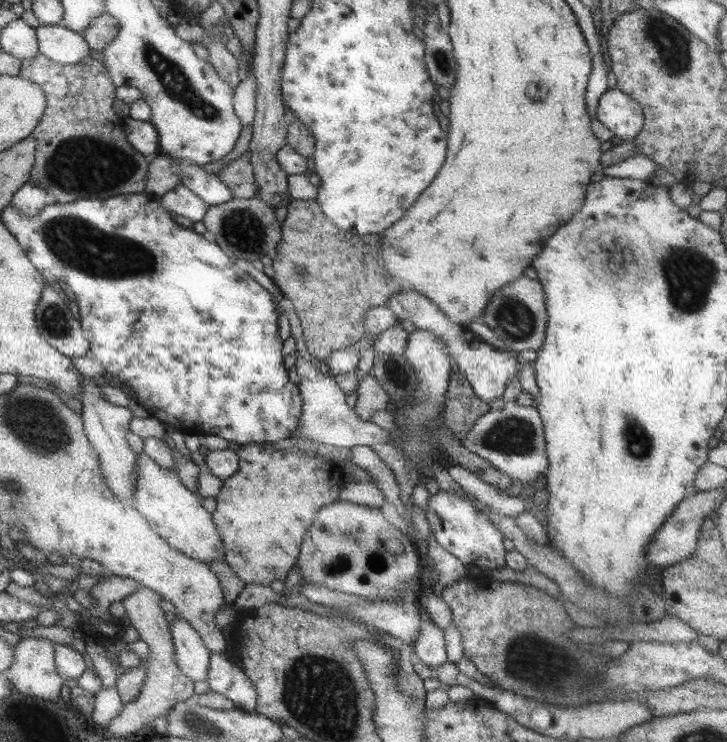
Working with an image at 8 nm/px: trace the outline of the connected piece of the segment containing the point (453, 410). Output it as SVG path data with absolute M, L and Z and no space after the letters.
M458 370L452 372L445 392L444 421L448 429L462 440L476 420L490 411L488 402L480 400L466 377Z

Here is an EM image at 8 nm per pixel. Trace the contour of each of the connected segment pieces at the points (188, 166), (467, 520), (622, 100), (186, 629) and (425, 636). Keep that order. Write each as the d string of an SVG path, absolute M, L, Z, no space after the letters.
M181 158L172 159L173 170L179 176L180 182L188 190L197 194L208 206L224 205L230 202L231 190L215 175L208 173L192 161L182 160Z
M439 491L429 496L425 517L429 522L434 540L446 552L450 552L464 565L479 566L488 571L507 566L504 534L478 507L464 495Z
M608 89L600 97L595 118L624 141L632 140L644 126L643 109L620 89Z
M178 612L169 629L175 646L175 659L179 669L193 683L207 680L211 650L206 648L196 629Z
M424 603L416 604L421 623L417 639L411 644L413 652L418 654L425 666L440 666L447 661L444 646L444 631L434 623Z

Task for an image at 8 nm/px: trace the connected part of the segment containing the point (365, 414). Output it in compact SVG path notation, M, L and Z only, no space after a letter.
M374 376L357 387L357 401L354 411L362 421L370 421L378 411L384 411L388 404L388 393L382 388Z

